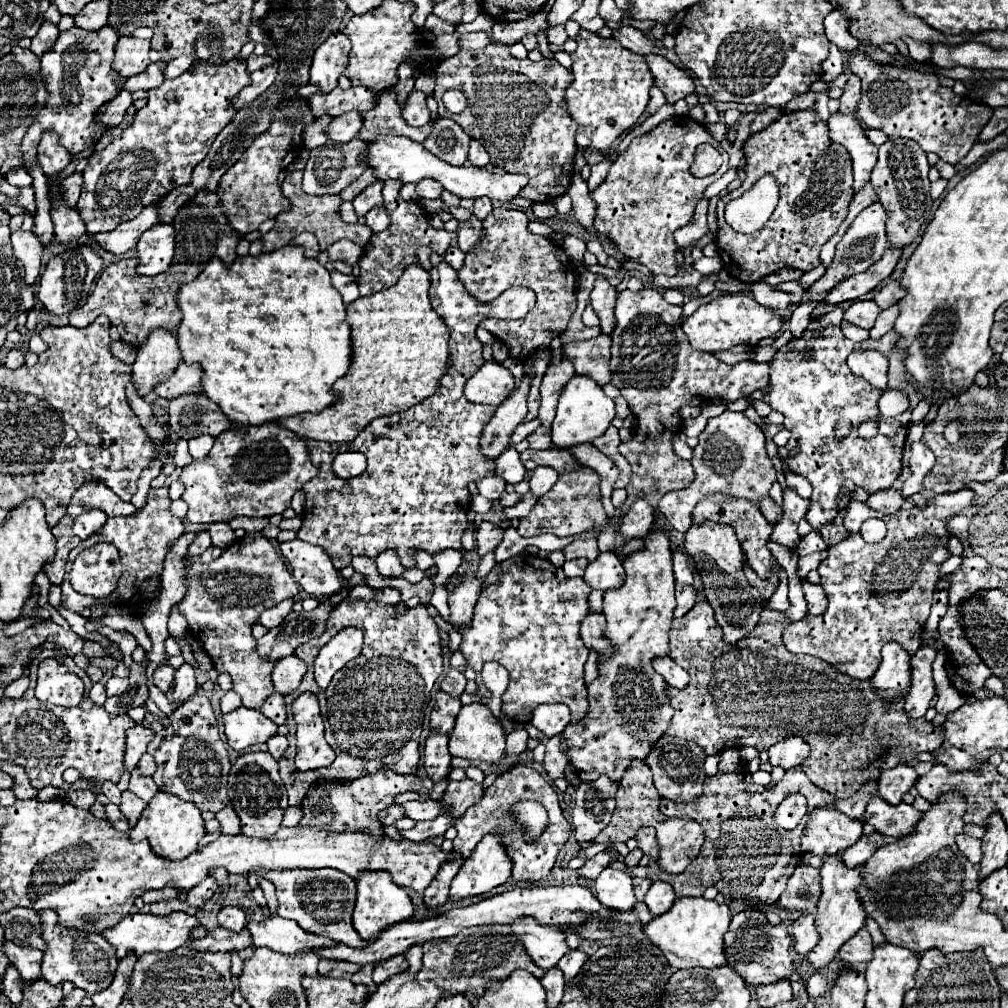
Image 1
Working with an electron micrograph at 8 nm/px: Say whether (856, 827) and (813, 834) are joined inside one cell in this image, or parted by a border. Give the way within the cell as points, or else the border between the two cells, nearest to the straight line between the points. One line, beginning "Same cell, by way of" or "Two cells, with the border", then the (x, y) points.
Same cell, by way of (843, 842), (826, 835)

